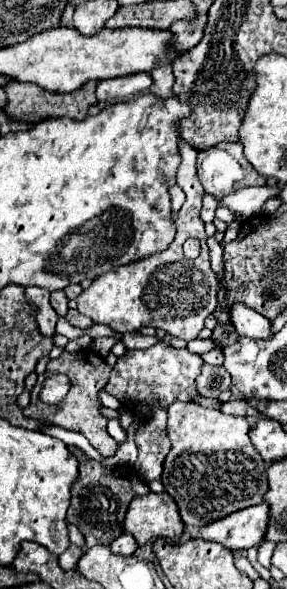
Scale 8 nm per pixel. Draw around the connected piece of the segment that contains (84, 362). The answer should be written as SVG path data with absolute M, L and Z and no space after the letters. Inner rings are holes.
M83 349L83 351L77 351L77 353L67 353L63 351L61 357L57 359L51 359L47 363L47 369L43 375L37 377L37 383L35 387L31 389L31 405L27 409L23 409L23 415L25 417L31 417L31 419L39 419L43 423L49 423L49 425L59 425L63 429L69 429L69 431L77 431L81 435L85 435L89 439L89 443L101 453L101 457L113 457L115 451L117 451L117 443L113 441L113 437L107 433L107 417L101 413L101 401L99 401L99 391L107 385L107 379L109 379L109 373L111 373L111 367L105 363L103 357L99 357L95 351L91 349ZM55 373L63 373L71 379L71 389L67 393L67 397L61 401L61 403L55 403L55 405L47 405L39 399L39 387L43 385L43 381Z

